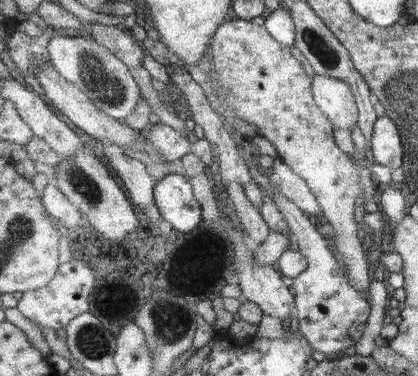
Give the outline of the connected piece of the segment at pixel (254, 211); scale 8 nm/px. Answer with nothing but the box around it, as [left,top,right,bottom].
[224,182,272,250]

